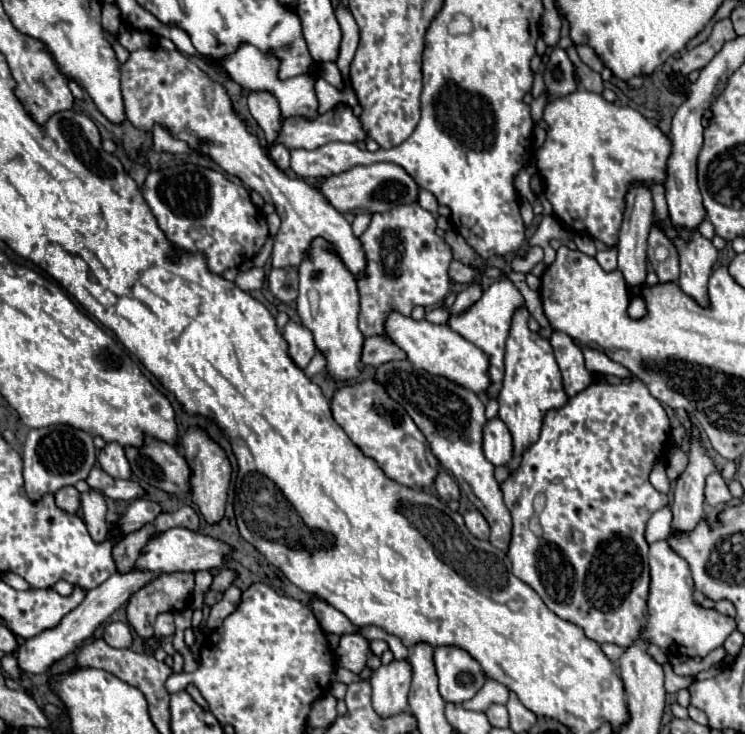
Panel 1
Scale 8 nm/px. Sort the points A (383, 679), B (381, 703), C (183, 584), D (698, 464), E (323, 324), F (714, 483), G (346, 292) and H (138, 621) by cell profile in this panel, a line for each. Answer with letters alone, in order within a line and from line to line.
A B
C H
D
E G
F

